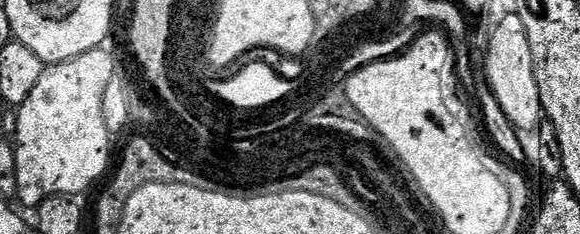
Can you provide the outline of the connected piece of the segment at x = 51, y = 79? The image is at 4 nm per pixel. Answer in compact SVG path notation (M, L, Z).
M105 49L83 52L83 56L75 56L66 62L46 65L31 96L27 96L27 100L16 107L17 202L36 208L43 204L43 200L60 194L81 196L101 177L106 177L110 169L111 135L103 120L103 92L107 92L107 84L111 84L111 80L119 73L119 66L112 52Z

